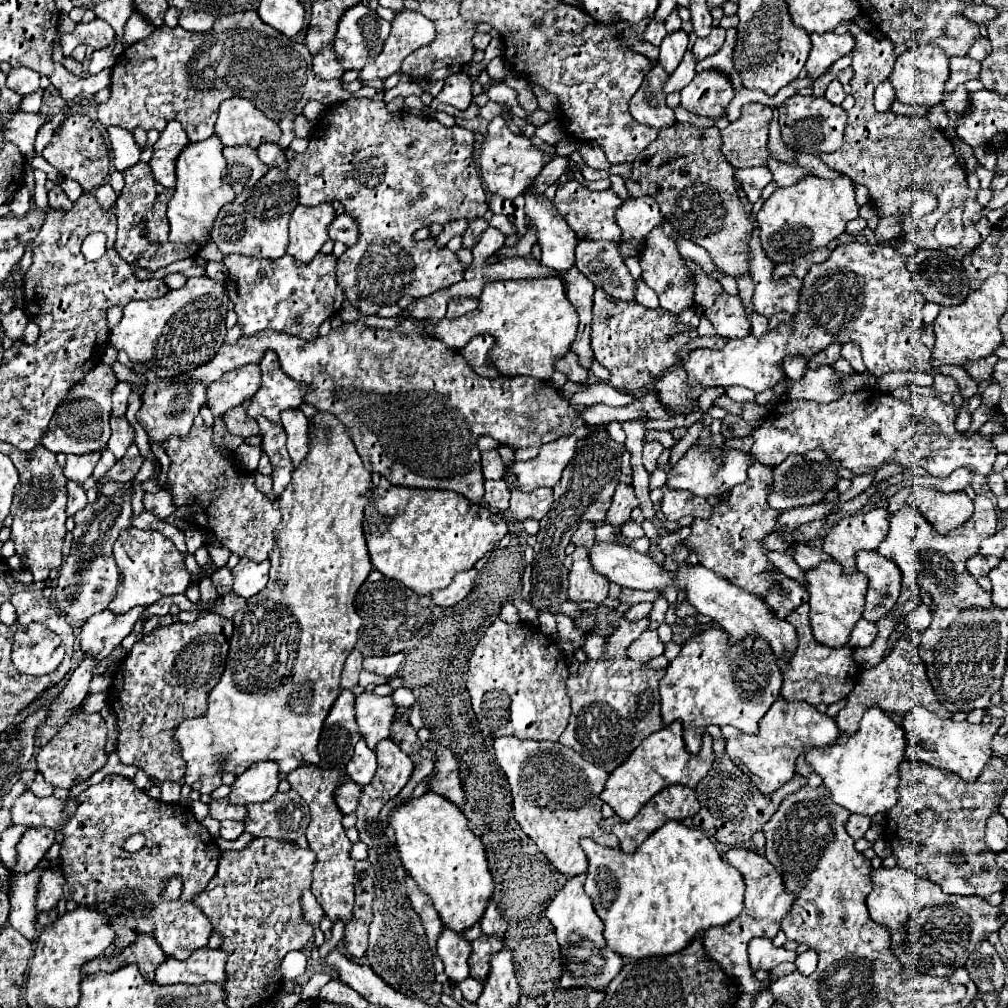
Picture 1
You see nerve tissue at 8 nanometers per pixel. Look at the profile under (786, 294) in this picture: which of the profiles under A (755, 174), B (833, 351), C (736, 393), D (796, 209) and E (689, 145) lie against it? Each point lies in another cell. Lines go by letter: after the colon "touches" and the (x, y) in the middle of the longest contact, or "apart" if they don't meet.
A: touches (744, 191)
B: apart
C: apart
D: touches (760, 242)
E: touches (750, 224)

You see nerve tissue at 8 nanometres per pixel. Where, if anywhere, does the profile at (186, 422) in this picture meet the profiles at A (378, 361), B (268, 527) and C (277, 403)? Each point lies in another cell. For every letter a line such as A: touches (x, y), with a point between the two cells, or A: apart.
A: touches (198, 380)
B: touches (181, 436)
C: apart

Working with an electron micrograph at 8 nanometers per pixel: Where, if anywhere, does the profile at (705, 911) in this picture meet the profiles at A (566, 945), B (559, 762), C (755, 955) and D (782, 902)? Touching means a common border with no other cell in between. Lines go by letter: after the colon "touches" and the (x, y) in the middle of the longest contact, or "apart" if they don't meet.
A: touches (599, 917)
B: touches (596, 842)
C: apart
D: touches (743, 895)

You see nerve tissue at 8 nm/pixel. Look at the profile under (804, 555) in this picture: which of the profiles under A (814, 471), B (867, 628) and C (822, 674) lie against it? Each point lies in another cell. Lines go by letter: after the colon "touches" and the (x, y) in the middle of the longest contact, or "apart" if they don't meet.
A: apart
B: apart
C: apart

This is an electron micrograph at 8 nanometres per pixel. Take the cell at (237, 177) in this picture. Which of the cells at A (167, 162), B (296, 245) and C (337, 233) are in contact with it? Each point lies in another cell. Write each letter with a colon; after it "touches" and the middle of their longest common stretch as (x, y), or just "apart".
A: apart
B: apart
C: apart

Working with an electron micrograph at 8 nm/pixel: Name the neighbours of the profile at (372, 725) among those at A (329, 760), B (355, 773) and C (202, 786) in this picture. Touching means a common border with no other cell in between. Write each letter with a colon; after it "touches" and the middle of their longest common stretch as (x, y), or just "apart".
A: touches (355, 719)
B: touches (367, 744)
C: apart

